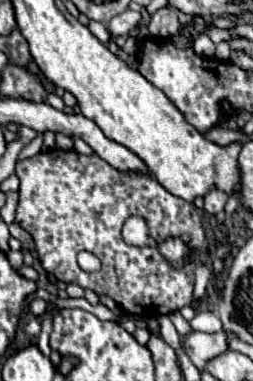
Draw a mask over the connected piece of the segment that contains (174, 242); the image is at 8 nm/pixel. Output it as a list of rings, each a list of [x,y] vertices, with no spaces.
[[[166,239],[162,245],[158,245],[158,249],[174,267],[182,267],[190,251],[182,239]]]

